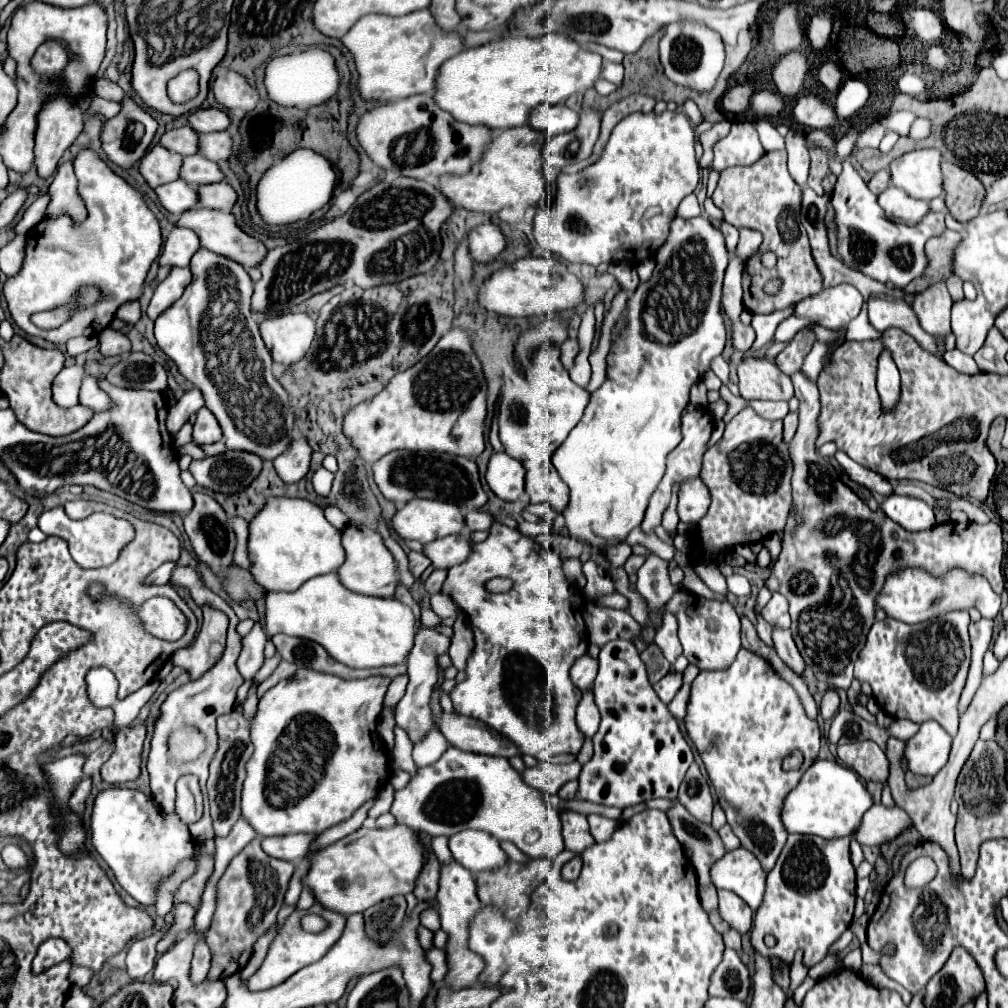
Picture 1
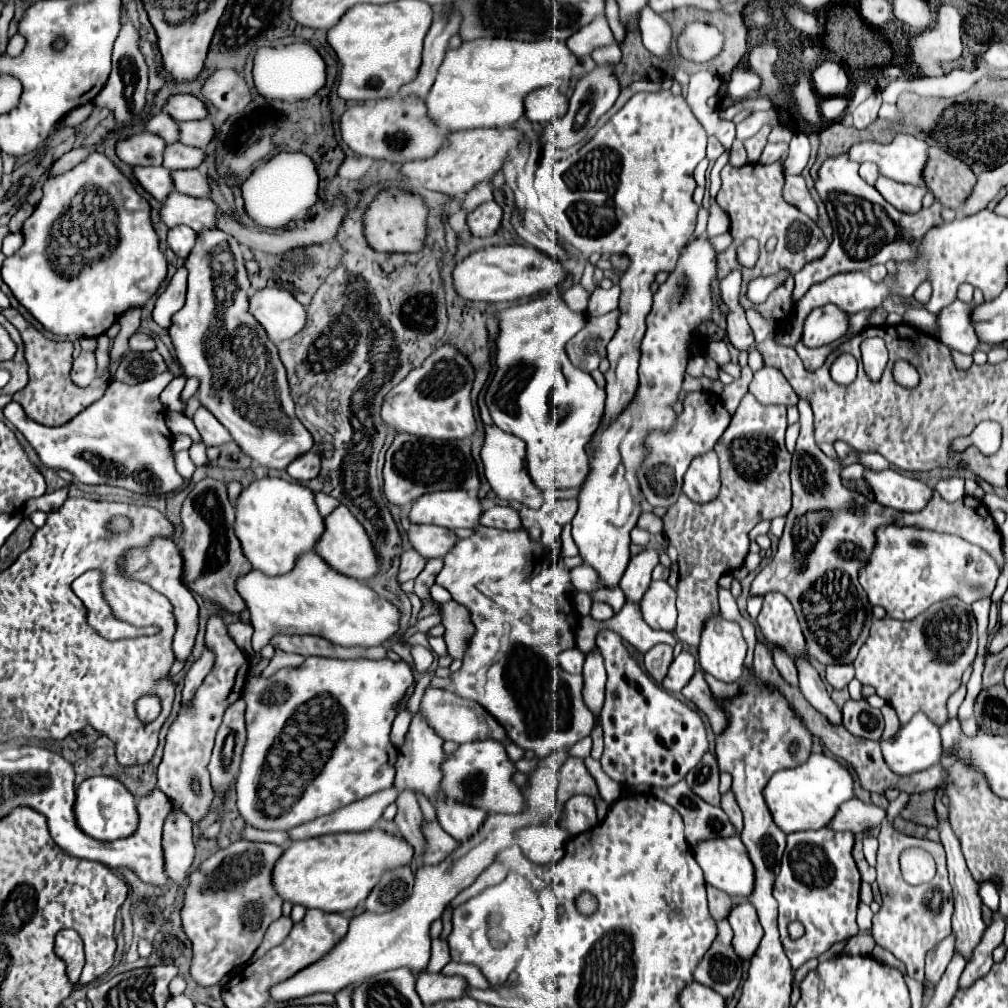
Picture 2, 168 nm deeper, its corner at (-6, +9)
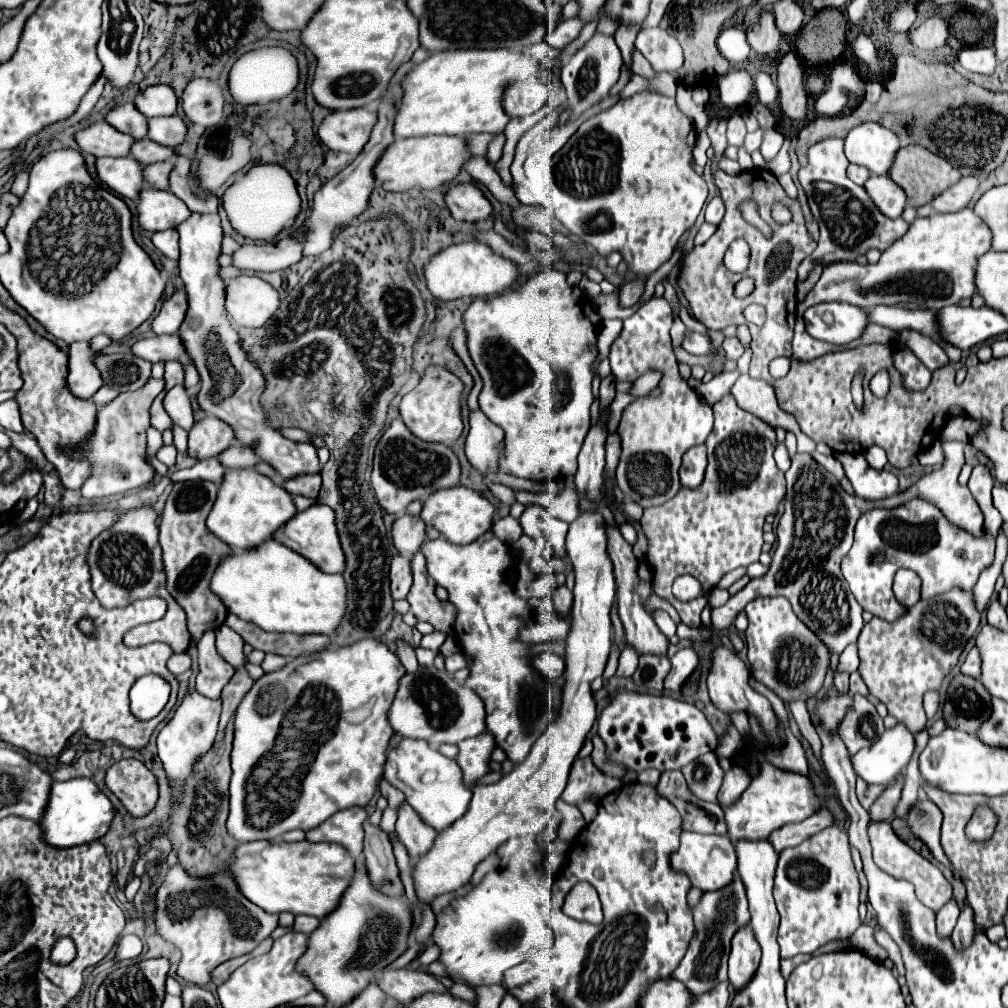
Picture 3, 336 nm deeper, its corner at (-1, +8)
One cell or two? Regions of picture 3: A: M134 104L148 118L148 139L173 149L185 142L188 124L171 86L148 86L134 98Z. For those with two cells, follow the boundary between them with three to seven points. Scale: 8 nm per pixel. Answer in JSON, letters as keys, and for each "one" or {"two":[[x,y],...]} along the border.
{"A":{"two":[[180,113],[168,116],[153,116],[148,119]]}}

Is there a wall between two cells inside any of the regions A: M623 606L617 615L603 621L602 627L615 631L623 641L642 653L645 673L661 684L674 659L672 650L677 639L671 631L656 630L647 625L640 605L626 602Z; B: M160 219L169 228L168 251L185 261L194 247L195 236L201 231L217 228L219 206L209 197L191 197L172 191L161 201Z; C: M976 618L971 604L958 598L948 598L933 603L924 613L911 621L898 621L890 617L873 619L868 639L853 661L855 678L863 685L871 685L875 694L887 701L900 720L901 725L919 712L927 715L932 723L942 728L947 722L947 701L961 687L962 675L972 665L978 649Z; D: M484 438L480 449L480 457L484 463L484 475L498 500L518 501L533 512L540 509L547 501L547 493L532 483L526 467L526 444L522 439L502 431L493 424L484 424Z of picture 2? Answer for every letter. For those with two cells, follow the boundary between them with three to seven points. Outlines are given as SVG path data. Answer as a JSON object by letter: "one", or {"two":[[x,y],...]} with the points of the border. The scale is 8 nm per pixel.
{"A":{"two":[[672,648],[666,643],[659,642],[654,644],[643,655]]},"B":{"two":[[169,228],[178,224],[185,224],[196,234]]},"C":"one","D":"one"}

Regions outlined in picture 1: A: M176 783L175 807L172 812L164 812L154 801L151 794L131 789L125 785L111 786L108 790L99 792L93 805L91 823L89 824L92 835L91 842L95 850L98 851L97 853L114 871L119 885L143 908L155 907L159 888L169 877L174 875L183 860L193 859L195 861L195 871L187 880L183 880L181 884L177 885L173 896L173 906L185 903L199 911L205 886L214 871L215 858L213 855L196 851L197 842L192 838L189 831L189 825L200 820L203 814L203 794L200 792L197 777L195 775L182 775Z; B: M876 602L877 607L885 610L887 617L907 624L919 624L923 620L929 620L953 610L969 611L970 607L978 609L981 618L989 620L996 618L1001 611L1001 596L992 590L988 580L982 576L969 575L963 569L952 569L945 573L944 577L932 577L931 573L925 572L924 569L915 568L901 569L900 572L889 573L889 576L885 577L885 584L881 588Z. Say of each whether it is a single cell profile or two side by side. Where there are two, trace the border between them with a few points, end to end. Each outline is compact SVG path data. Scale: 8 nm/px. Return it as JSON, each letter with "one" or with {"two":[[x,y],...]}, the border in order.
{"A":"one","B":"one"}

